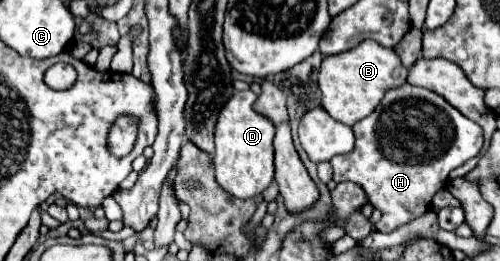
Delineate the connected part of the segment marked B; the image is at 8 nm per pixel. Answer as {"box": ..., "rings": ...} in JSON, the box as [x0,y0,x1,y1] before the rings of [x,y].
{"box":[319,41,407,125],"rings":[[[365,41],[351,51],[325,57],[319,69],[319,89],[323,93],[323,109],[345,125],[355,125],[367,117],[383,99],[387,89],[399,87],[407,81],[407,69],[393,49],[385,49],[375,41]]]}

